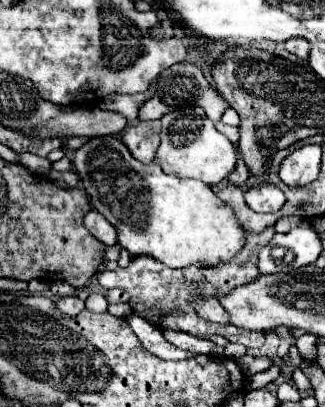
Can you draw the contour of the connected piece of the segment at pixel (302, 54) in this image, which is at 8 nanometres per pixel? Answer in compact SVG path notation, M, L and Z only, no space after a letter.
M291 38L291 40L285 42L285 50L291 52L291 54L295 54L295 56L299 56L301 60L307 60L307 56L309 56L309 44L307 44L307 40Z

